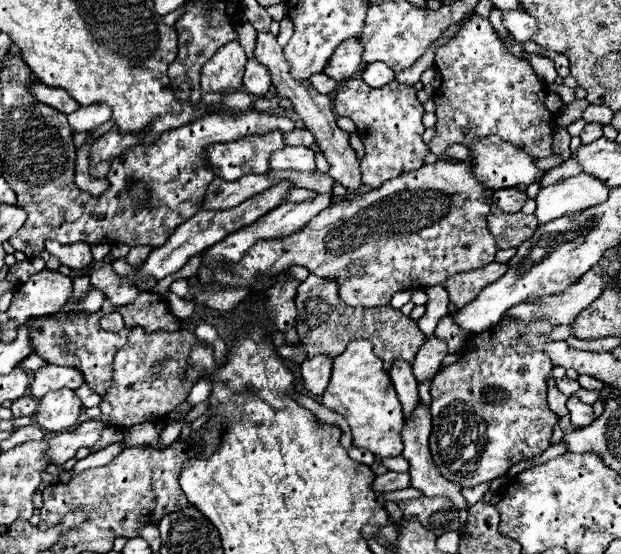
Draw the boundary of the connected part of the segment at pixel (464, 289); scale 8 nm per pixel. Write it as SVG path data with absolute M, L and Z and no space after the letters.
M490 262L488 266L478 268L478 270L458 272L454 276L446 278L446 282L442 282L442 286L448 290L450 302L454 302L458 308L462 308L470 300L474 300L484 286L498 280L506 272L506 268L508 268L506 264Z

